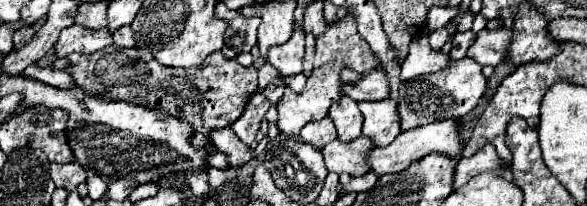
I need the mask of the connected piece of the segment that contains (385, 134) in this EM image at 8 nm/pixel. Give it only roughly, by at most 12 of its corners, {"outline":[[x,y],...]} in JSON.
{"outline":[[362,101],[362,135],[376,147],[400,133],[394,101]]}

